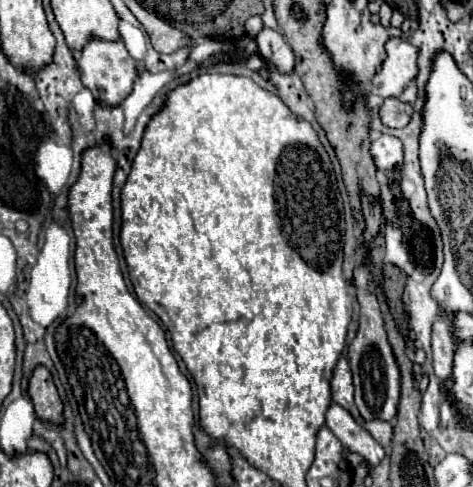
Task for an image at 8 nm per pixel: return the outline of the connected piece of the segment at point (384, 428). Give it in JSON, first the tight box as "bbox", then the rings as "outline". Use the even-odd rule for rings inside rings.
{"bbox":[356,417,393,448],"outline":[[[359,417],[356,421],[363,424],[363,428],[369,430],[371,436],[373,436],[375,440],[379,440],[385,448],[391,444],[393,426],[391,426],[389,422],[379,422],[379,420],[371,420],[371,422],[367,422],[367,420],[364,420],[362,417]]]}

